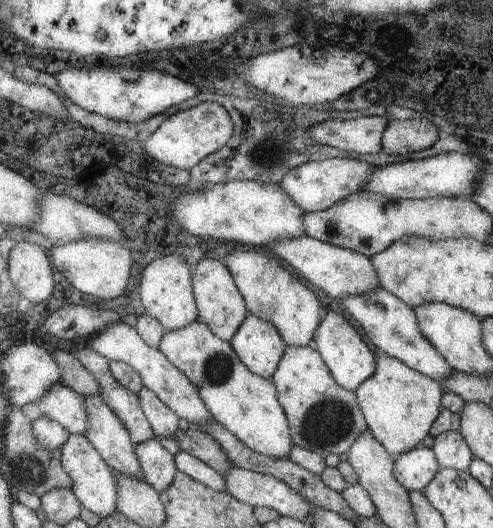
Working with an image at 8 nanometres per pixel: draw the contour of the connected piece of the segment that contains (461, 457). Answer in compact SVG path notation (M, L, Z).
M445 431L433 438L431 447L440 468L467 471L472 454L463 437L457 432Z

